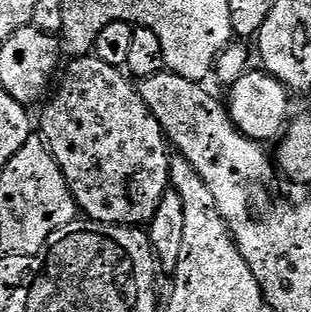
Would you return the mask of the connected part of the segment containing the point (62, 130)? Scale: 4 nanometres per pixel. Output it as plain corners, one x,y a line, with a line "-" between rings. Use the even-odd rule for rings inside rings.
78,55
73,60
66,69
66,78
58,94
46,109
46,125
54,132
48,137
49,144
58,145
56,158
59,165
71,165
68,169
69,186
77,208
94,220
91,222
102,227
145,226
154,220
172,185
172,149
166,133
152,111
148,111
141,92
130,86
131,78
122,69
112,67
93,55

